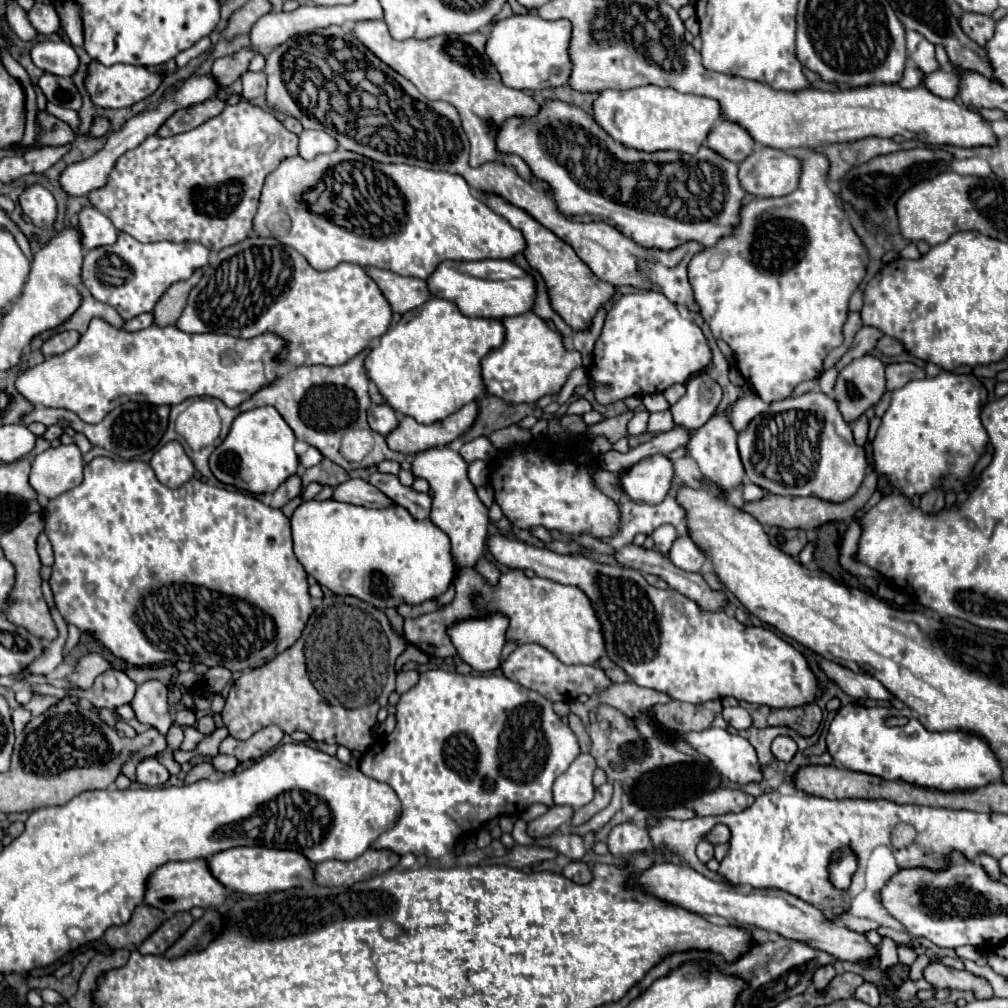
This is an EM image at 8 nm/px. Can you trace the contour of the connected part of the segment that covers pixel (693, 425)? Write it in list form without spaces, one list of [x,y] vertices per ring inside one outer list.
[[[704,372],[698,376],[692,376],[686,382],[686,388],[688,388],[686,394],[670,408],[670,412],[674,416],[676,426],[688,428],[688,430],[698,430],[714,414],[716,406],[720,404],[722,390]]]

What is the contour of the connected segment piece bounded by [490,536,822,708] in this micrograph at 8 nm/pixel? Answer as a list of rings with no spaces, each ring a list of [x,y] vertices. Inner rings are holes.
[[[492,536],[490,552],[500,564],[520,568],[520,570],[530,568],[540,578],[578,586],[592,600],[596,616],[602,622],[606,652],[610,660],[614,660],[622,670],[626,670],[626,674],[638,686],[652,688],[668,694],[674,700],[684,700],[692,704],[734,696],[750,704],[766,704],[770,708],[794,708],[794,706],[812,704],[816,698],[822,696],[822,688],[812,668],[808,666],[806,656],[798,652],[794,646],[790,646],[786,640],[782,640],[776,632],[764,626],[744,626],[726,612],[704,610],[676,590],[654,588],[644,580],[640,572],[632,568],[606,566],[582,556],[556,554],[552,550],[528,546],[520,540],[510,540],[506,536]]]

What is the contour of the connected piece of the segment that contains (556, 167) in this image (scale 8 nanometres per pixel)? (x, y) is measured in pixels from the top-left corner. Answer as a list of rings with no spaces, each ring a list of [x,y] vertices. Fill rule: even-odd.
[[[544,100],[536,116],[512,116],[504,120],[496,132],[496,148],[502,154],[520,156],[530,166],[532,176],[548,184],[548,192],[552,194],[560,214],[580,222],[606,222],[644,248],[670,252],[690,240],[710,248],[720,238],[736,232],[740,226],[744,190],[738,184],[738,164],[722,158],[708,146],[704,146],[706,158],[700,160],[700,154],[690,156],[686,168],[680,152],[640,152],[634,148],[624,148],[578,106],[562,100]]]

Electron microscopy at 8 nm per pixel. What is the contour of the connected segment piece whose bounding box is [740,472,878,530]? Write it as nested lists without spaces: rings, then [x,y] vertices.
[[[870,472],[864,478],[864,482],[862,482],[860,490],[856,492],[856,496],[850,498],[848,502],[844,502],[844,504],[830,504],[830,502],[818,500],[818,498],[798,498],[798,496],[776,496],[776,494],[768,494],[766,498],[762,498],[758,502],[746,502],[740,510],[752,514],[764,528],[778,526],[778,528],[786,528],[786,530],[794,530],[794,528],[816,530],[822,524],[828,524],[828,522],[834,522],[834,520],[850,520],[870,500],[870,496],[876,490],[876,482],[878,482],[878,474]]]

